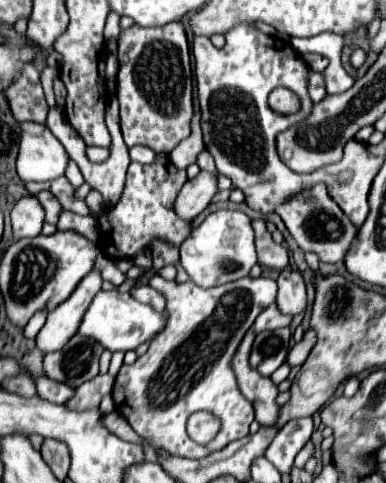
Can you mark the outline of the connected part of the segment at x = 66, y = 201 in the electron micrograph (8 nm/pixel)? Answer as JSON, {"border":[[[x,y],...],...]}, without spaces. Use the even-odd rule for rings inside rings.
{"border":[[[66,177],[46,181],[46,183],[28,183],[26,187],[28,187],[28,191],[30,191],[32,195],[38,191],[38,187],[54,193],[56,199],[58,199],[60,205],[62,205],[66,211],[72,211],[72,213],[78,213],[78,215],[92,215],[92,211],[86,207],[86,203],[84,203],[84,201],[78,201],[75,197],[75,189],[70,185]]]}

